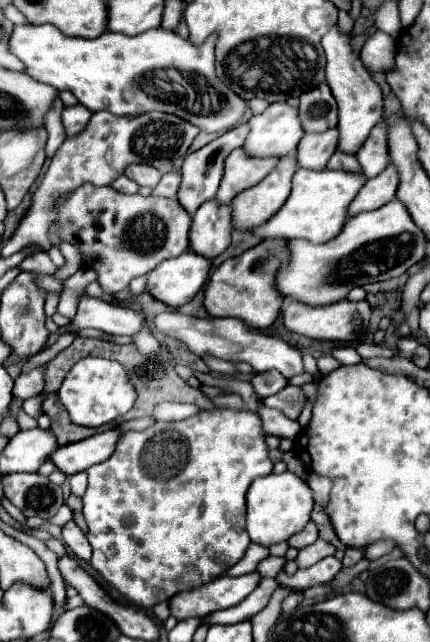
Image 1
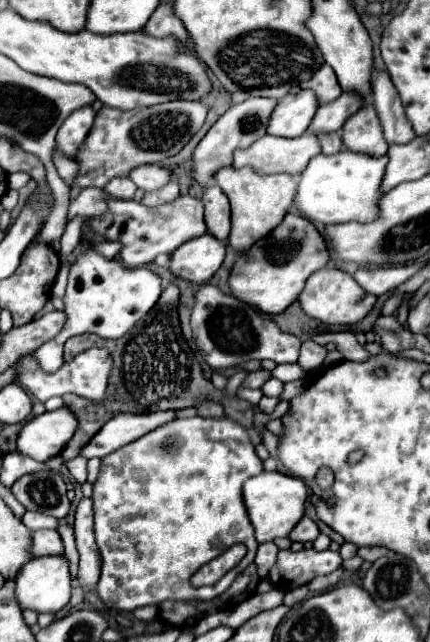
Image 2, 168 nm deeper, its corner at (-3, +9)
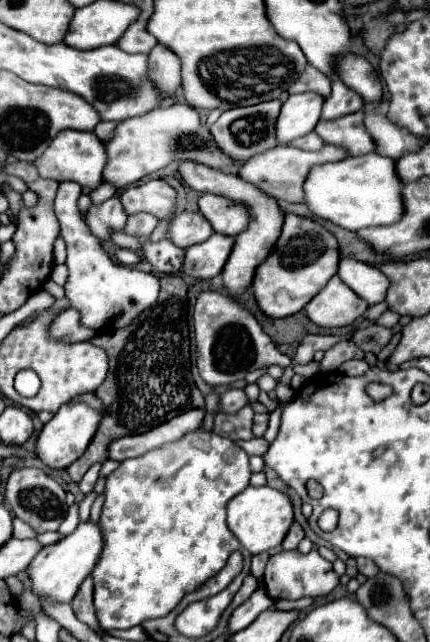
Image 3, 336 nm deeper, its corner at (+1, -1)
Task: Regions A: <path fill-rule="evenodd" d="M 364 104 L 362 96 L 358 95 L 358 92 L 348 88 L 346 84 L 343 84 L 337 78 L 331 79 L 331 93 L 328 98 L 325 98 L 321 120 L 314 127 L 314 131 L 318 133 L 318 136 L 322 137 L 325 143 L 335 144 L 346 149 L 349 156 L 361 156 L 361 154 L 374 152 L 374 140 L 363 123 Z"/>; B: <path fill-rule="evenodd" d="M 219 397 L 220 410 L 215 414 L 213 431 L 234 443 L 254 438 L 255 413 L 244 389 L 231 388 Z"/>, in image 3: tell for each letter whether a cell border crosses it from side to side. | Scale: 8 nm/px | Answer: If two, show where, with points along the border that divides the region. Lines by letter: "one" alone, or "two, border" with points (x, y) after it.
A: two, border (362, 109), (331, 119), (321, 120)
B: two, border (248, 402), (234, 413), (219, 411)

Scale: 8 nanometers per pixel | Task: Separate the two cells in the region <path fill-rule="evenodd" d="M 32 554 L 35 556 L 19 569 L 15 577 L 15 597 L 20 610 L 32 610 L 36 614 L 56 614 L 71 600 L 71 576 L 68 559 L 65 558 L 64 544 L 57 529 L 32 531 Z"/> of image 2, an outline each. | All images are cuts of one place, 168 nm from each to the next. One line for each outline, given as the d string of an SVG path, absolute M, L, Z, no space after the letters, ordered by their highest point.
M42 529L32 531L33 546L32 554L35 557L41 556L65 556L62 537L57 529Z
M65 556L34 557L19 569L15 577L15 597L20 610L32 610L36 614L56 614L62 611L71 600L71 576Z

